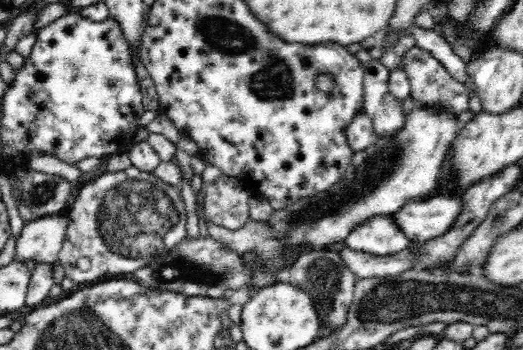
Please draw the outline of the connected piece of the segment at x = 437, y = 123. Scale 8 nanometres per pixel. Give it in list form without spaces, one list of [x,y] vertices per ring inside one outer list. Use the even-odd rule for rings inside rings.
[[[420,103],[417,104],[407,114],[404,128],[394,138],[378,138],[366,150],[354,153],[352,162],[350,162],[350,166],[346,170],[346,176],[344,176],[344,180],[340,184],[332,186],[328,192],[322,192],[322,194],[298,200],[296,204],[292,204],[292,206],[288,206],[284,210],[276,210],[268,225],[262,225],[260,222],[249,220],[240,230],[226,230],[226,228],[218,227],[207,218],[203,208],[203,200],[199,203],[196,198],[195,210],[202,210],[197,212],[198,218],[204,219],[204,224],[212,237],[218,239],[218,241],[222,241],[222,243],[226,243],[228,247],[236,249],[238,253],[244,253],[250,249],[254,249],[258,253],[260,272],[246,284],[249,292],[253,293],[257,289],[278,282],[272,281],[273,275],[277,274],[277,268],[283,263],[280,240],[276,239],[278,236],[285,235],[291,242],[310,242],[312,244],[310,249],[324,249],[326,248],[325,244],[345,240],[352,227],[360,224],[360,222],[364,222],[364,220],[368,220],[370,216],[393,216],[410,198],[417,197],[418,200],[426,198],[436,188],[444,156],[447,154],[448,147],[456,140],[461,126],[463,124],[458,120],[458,116],[454,115],[452,109],[446,107],[446,105],[440,105],[439,107],[428,105],[426,107],[426,105],[420,105]],[[288,229],[293,230],[291,237],[285,234],[285,231]]]

